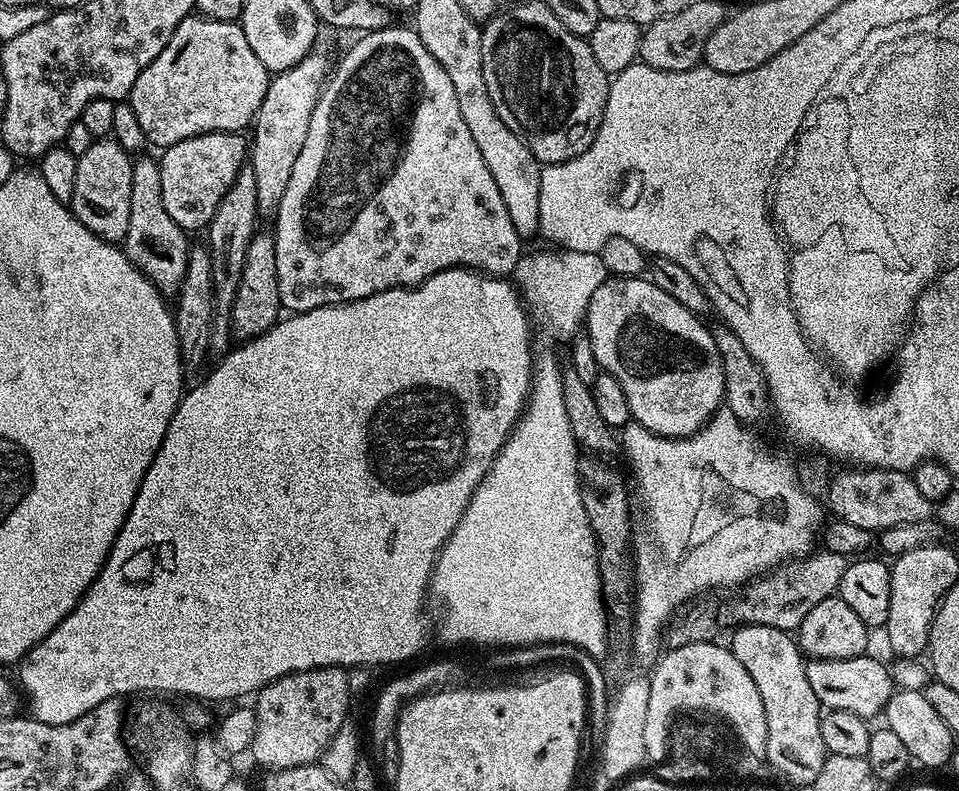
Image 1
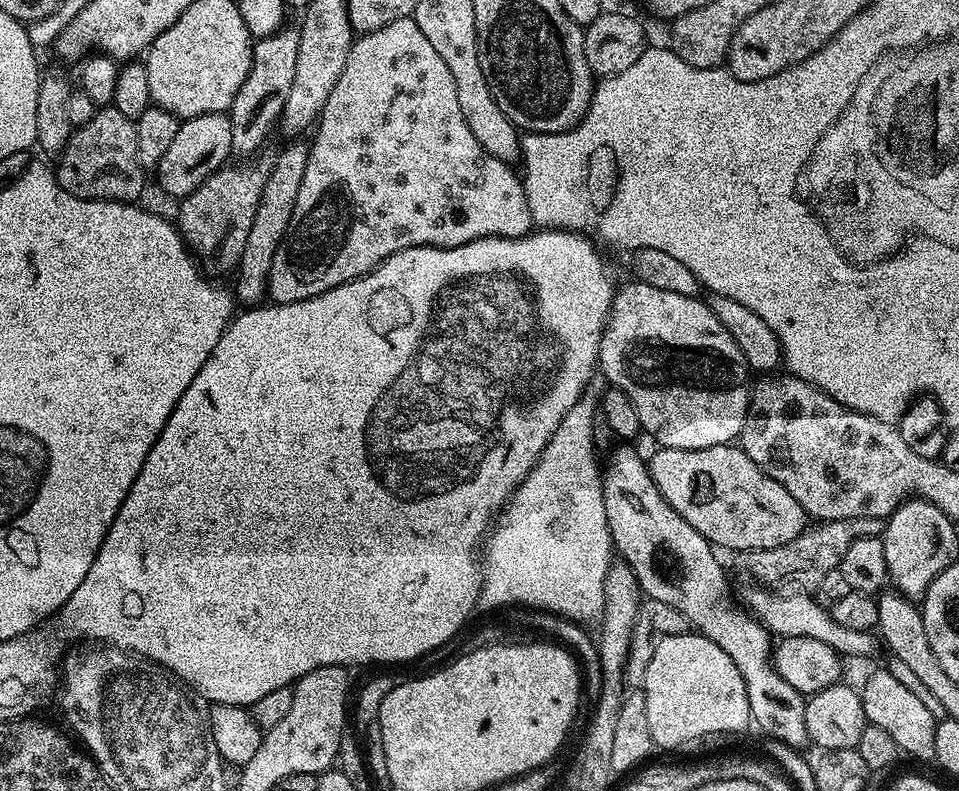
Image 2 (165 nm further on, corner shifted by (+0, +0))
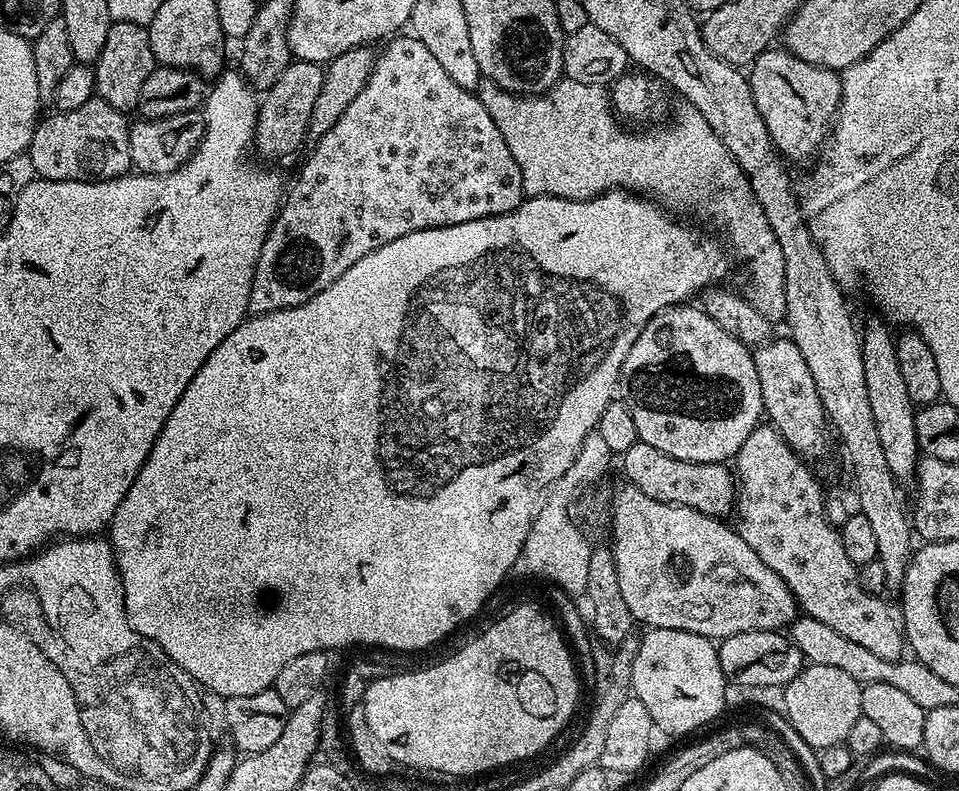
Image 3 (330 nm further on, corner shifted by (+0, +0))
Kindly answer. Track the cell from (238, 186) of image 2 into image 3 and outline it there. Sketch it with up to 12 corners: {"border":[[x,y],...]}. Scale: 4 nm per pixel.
{"border":[[293,59],[263,93],[254,152],[303,146],[324,68]]}

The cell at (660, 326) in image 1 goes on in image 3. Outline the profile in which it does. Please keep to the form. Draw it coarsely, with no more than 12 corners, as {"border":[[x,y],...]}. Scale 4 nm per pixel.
{"border":[[664,308],[622,362],[640,440],[731,461],[764,416],[754,355]]}

